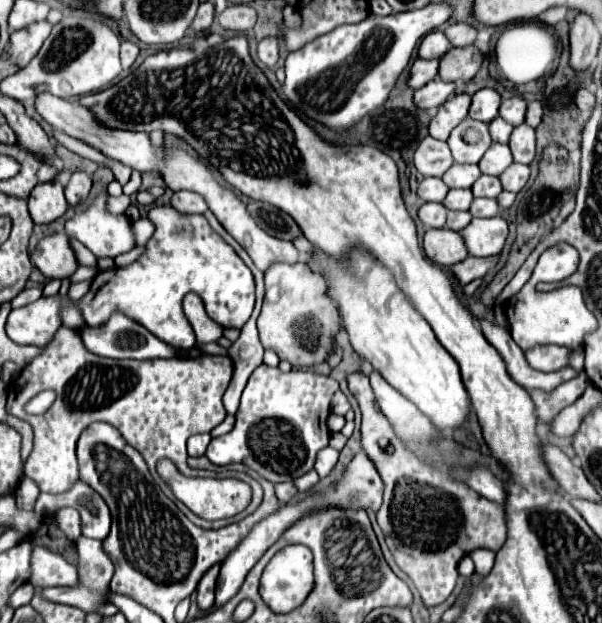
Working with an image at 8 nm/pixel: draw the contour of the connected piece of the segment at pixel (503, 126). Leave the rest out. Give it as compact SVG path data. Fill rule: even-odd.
M499 116L489 124L489 130L491 130L493 142L501 142L501 144L507 144L509 142L509 136L513 132L513 128L503 118L499 118Z

